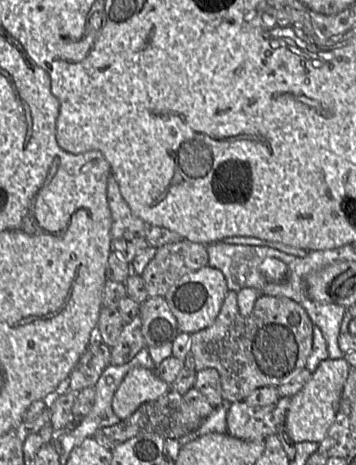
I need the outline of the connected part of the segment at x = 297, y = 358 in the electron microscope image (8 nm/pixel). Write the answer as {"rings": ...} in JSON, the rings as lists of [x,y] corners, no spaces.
{"rings":[[[228,291],[220,312],[211,326],[190,334],[190,345],[184,366],[199,372],[216,369],[221,379],[224,403],[243,401],[252,391],[261,387],[280,386],[290,381],[306,366],[312,352],[314,324],[305,309],[287,297],[261,295],[249,316],[239,312],[237,292]]]}

